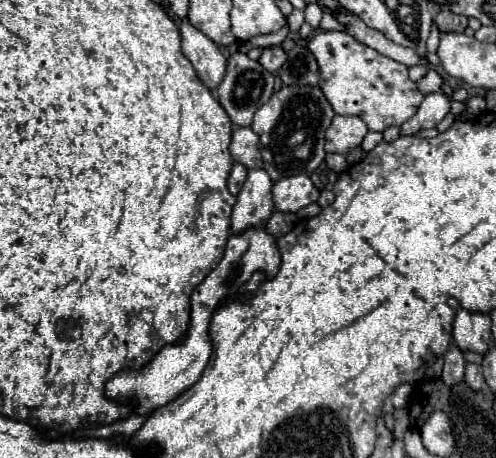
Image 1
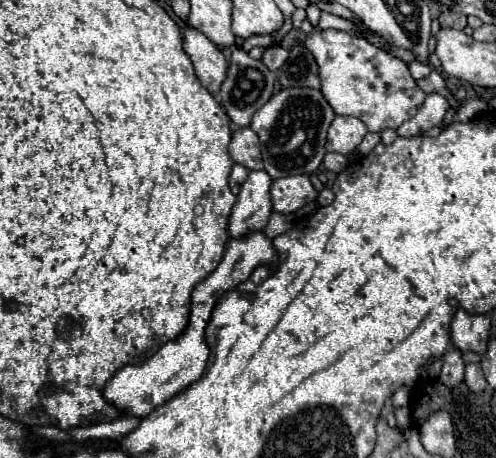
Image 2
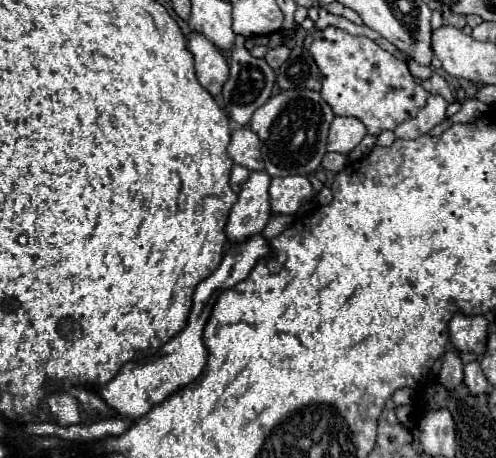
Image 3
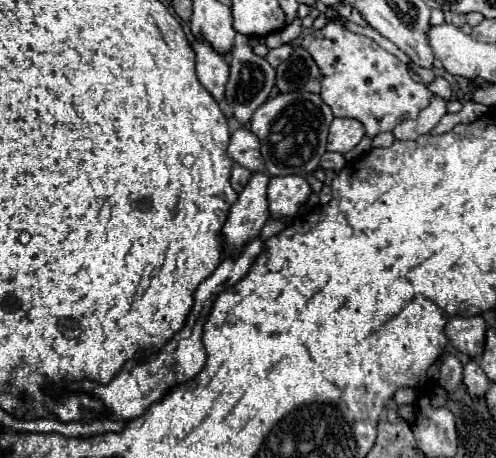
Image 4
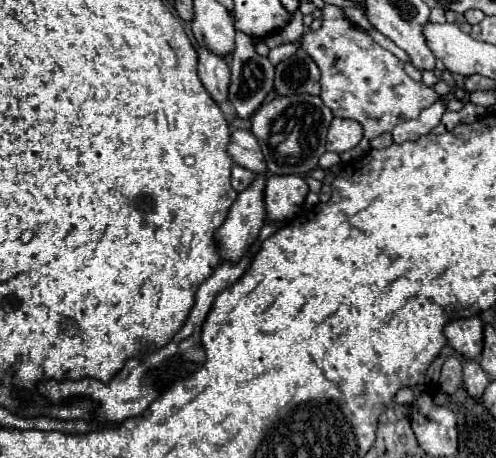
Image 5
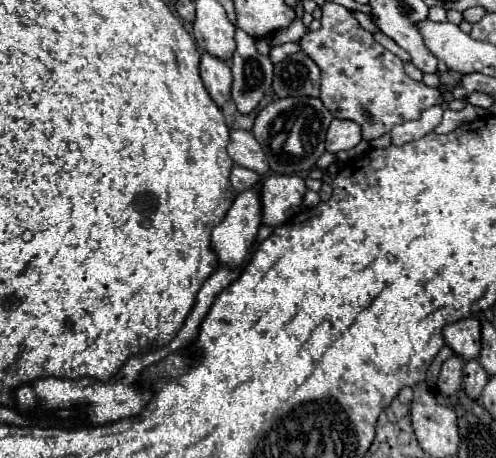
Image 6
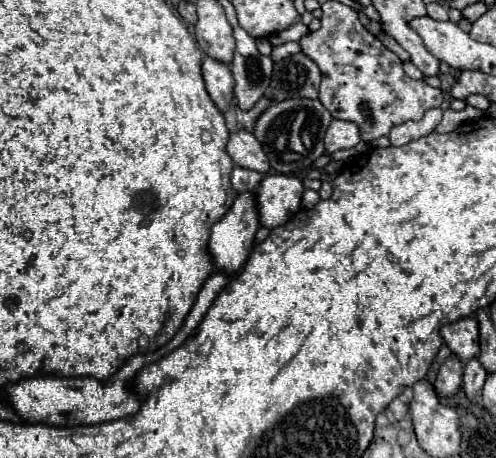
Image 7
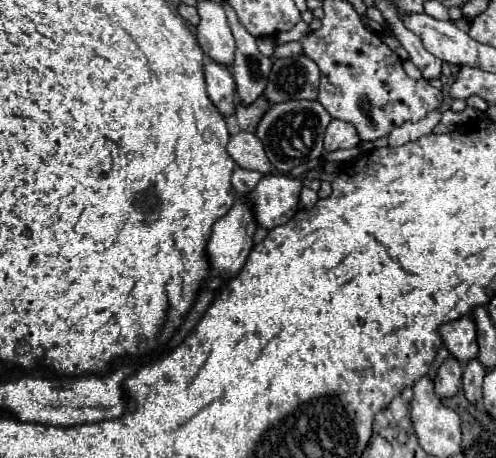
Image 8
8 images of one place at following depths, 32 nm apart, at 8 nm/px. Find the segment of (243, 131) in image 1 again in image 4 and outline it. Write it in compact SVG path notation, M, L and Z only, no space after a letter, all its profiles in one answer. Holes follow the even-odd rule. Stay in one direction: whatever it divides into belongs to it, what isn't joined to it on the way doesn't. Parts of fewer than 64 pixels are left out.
M238 128L236 132L232 132L230 144L228 144L228 154L236 164L248 168L250 172L266 170L262 154L260 154L260 142L248 128Z

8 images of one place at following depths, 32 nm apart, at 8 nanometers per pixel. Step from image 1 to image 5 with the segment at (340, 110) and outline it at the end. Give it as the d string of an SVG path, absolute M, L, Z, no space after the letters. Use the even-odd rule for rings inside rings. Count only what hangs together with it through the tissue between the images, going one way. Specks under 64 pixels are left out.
M326 4L322 10L322 28L316 32L306 32L300 46L322 72L322 102L336 118L356 120L364 130L364 138L368 140L390 132L404 120L416 118L424 108L440 100L434 88L428 88L424 82L414 82L404 72L404 62L378 46L368 32L358 30L354 22L344 16L340 6Z

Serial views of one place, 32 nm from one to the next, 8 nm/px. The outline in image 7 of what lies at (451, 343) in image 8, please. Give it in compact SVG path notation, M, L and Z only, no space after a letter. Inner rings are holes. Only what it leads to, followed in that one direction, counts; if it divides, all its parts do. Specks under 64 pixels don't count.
M472 316L460 318L452 324L444 324L440 328L440 334L446 346L452 350L452 354L458 356L462 362L468 362L480 354L478 322Z

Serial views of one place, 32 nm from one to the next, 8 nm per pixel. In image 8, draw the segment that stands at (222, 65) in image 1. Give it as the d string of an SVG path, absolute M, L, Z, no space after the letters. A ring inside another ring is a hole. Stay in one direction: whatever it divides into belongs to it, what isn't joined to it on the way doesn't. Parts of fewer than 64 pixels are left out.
M208 62L204 66L204 76L206 76L206 88L212 104L218 108L222 116L230 116L236 112L234 106L234 96L236 96L236 84L230 74L230 70L222 64Z

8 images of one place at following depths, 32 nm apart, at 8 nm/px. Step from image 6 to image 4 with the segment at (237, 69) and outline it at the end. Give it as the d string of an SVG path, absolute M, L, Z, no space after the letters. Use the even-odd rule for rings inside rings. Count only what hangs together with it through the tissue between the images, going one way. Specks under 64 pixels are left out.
M236 34L236 44L230 60L230 80L226 84L226 102L234 108L234 116L242 124L250 122L254 110L266 102L274 86L274 68L268 64L266 58L256 56L248 42L250 42L248 36Z

